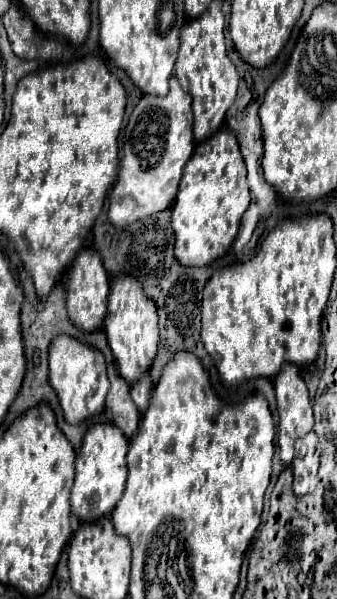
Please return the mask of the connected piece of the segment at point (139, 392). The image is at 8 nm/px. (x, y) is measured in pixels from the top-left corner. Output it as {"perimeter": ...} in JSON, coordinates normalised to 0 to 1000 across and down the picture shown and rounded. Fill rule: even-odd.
{"perimeter":[[[430,626],[407,643],[389,646],[389,663],[412,683],[412,689],[424,689],[442,676],[442,663],[448,663],[448,649],[454,649],[454,639],[448,639],[448,629]]]}

